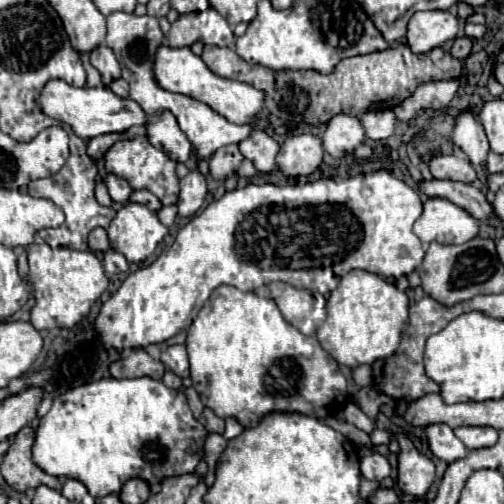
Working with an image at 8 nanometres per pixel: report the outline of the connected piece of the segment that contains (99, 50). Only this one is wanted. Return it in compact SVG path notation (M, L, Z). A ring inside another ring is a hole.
M105 44L97 46L93 52L91 52L91 64L99 70L101 74L101 80L105 86L109 86L113 80L121 78L121 68L119 68L119 62L113 54L113 50Z

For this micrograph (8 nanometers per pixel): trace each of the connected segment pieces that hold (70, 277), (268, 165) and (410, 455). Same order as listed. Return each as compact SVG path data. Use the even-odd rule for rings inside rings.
M33 244L27 248L29 256L29 272L33 282L35 306L31 308L31 324L37 330L53 330L53 328L73 328L81 322L97 298L107 290L107 276L103 272L101 260L91 252L79 252L71 248L51 248L49 244Z
M253 128L249 138L239 142L239 150L249 158L259 172L275 170L275 156L279 154L279 144L265 134L261 128Z
M397 434L395 440L399 442L399 478L397 478L397 486L401 488L403 494L409 496L423 496L433 478L435 478L435 466L433 462L423 456L413 442L405 436L405 434Z

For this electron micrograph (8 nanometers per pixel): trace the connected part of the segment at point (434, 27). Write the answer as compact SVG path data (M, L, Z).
M443 10L431 12L415 12L407 26L407 46L411 52L429 52L441 46L447 40L457 36L459 22L453 14Z

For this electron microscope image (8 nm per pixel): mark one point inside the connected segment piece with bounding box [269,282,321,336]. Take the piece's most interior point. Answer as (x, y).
(296, 305)

